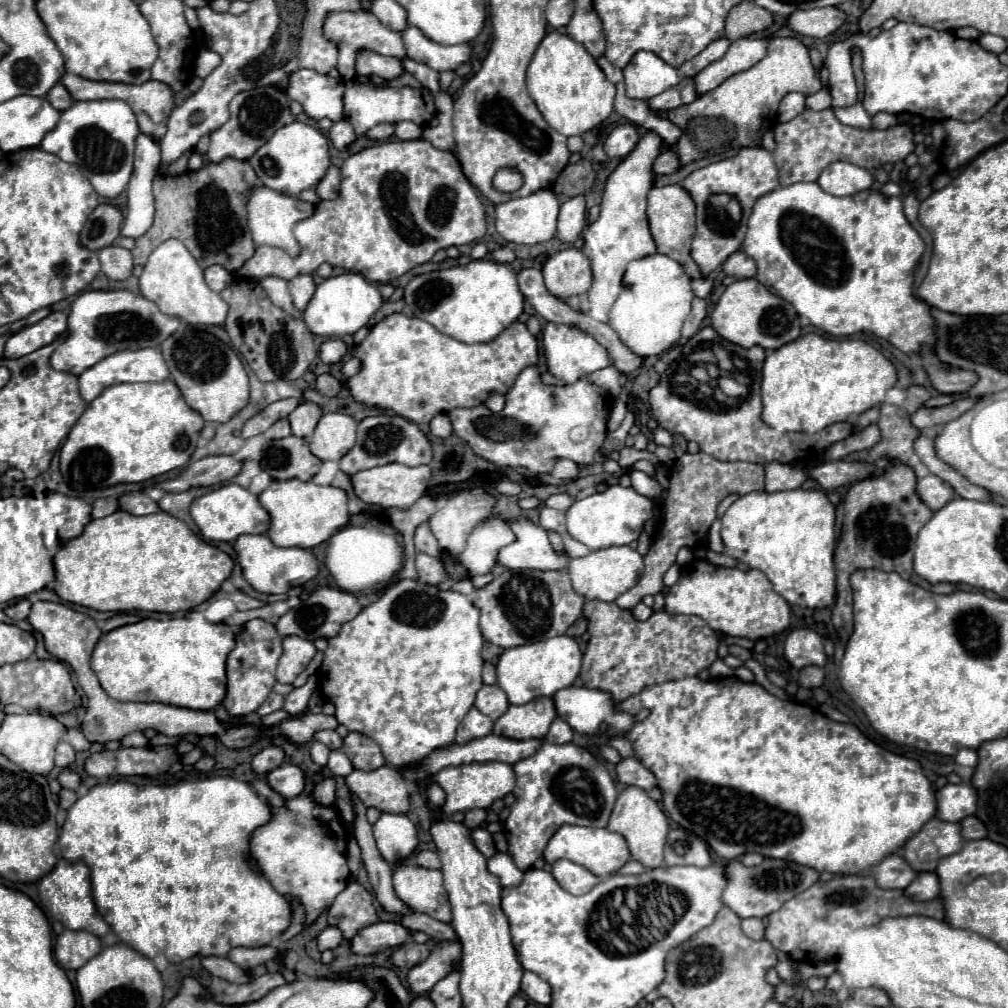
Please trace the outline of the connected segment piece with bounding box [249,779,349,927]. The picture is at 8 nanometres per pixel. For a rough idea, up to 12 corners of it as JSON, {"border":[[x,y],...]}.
{"border":[[315,783],[271,809],[251,857],[313,925],[349,883],[345,825]]}

